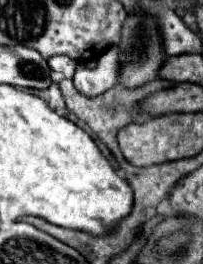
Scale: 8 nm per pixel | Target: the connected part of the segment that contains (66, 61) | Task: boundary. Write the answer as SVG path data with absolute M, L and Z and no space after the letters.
M58 55L58 57L50 57L50 59L48 59L48 65L50 65L52 71L64 73L64 77L72 79L72 75L74 75L74 71L76 71L76 67L78 67L78 61L74 61L74 59L70 59L70 57Z

